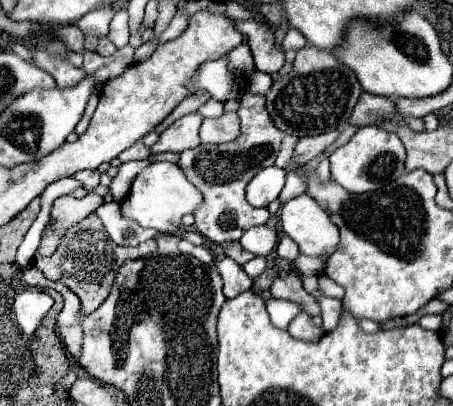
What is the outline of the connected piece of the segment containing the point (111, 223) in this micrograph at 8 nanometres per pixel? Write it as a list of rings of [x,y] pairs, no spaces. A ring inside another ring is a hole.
[[[115,201],[111,203],[103,203],[95,209],[95,213],[99,215],[99,219],[103,221],[109,237],[117,243],[117,245],[139,245],[147,239],[153,239],[155,235],[159,235],[157,229],[145,229],[135,221],[129,221],[121,215],[121,209]]]

